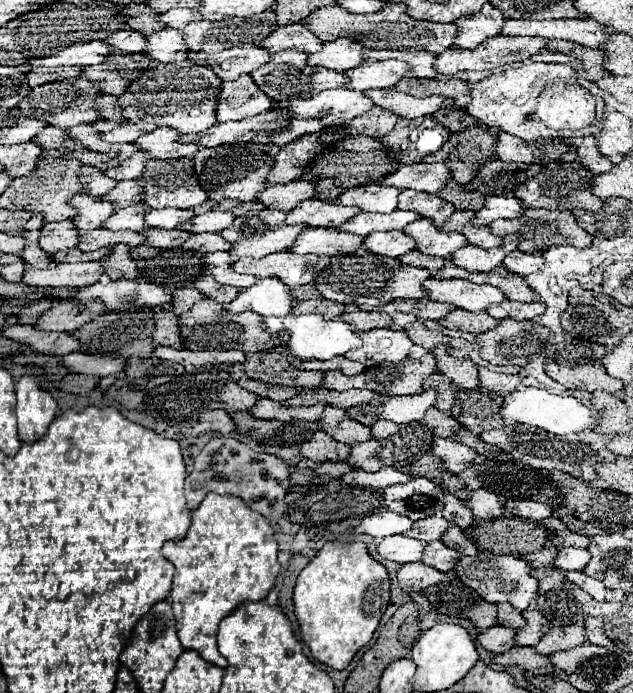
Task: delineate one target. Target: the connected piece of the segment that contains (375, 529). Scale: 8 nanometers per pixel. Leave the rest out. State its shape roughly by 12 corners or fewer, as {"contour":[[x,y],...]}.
{"contour":[[374,510],[356,534],[386,538],[402,534],[412,520],[390,510]]}

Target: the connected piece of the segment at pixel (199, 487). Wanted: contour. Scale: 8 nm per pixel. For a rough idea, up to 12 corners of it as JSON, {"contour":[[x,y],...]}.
{"contour":[[214,438],[186,476],[188,510],[208,492],[268,520],[286,512],[284,460]]}

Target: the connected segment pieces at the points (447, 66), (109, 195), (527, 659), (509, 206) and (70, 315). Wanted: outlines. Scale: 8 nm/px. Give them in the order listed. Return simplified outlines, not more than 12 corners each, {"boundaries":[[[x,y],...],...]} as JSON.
{"boundaries":[[[494,36],[474,50],[444,50],[438,74],[492,70],[544,50],[544,38]],[[118,182],[98,200],[126,208],[140,202],[138,182]],[[514,646],[492,662],[532,674],[552,674],[550,658]],[[488,196],[474,224],[490,226],[500,218],[516,218],[522,204],[516,198]],[[72,300],[46,310],[34,326],[48,332],[72,332],[98,314],[104,304],[92,300],[78,310]]]}

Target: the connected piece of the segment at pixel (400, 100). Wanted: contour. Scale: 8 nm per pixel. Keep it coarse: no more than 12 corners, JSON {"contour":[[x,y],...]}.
{"contour":[[390,90],[364,94],[400,118],[434,114],[442,96],[412,98]]}

